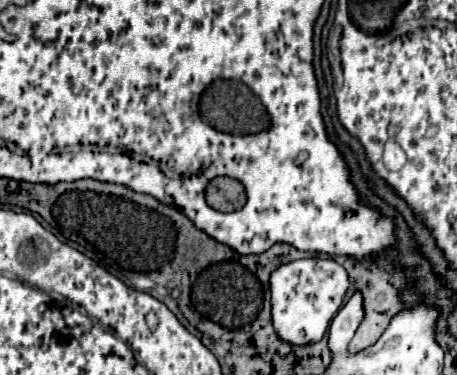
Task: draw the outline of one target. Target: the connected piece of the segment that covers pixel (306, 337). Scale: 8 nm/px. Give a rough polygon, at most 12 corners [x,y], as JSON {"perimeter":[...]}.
{"perimeter":[[333,259],[270,276],[282,342],[320,341],[350,288]]}

